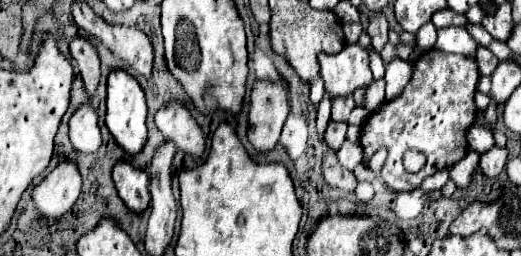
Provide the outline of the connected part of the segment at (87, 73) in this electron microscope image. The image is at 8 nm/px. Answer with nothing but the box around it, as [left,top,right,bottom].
[70,38,100,98]

